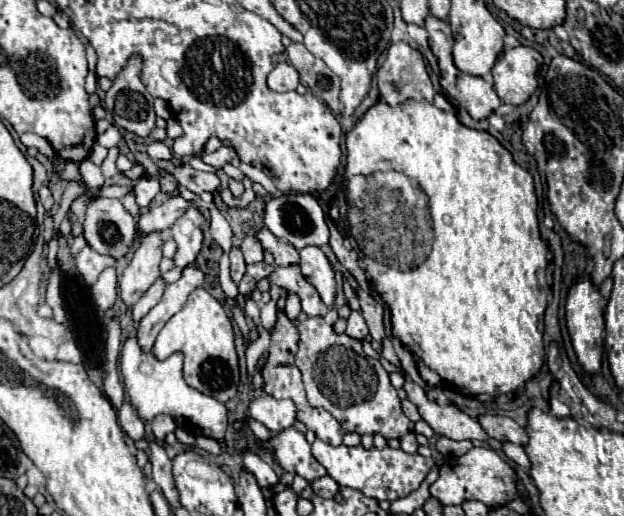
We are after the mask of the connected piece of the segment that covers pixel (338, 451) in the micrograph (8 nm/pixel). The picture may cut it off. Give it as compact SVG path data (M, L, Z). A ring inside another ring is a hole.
M315 440L311 444L311 454L325 466L327 474L339 484L339 486L347 486L353 490L359 490L361 494L375 498L375 500L397 500L403 498L407 494L411 494L413 490L417 490L421 486L421 482L425 480L425 476L431 472L431 468L435 466L433 458L423 458L421 454L407 454L401 448L393 450L393 448L371 448L365 450L363 446L331 446L323 440Z

